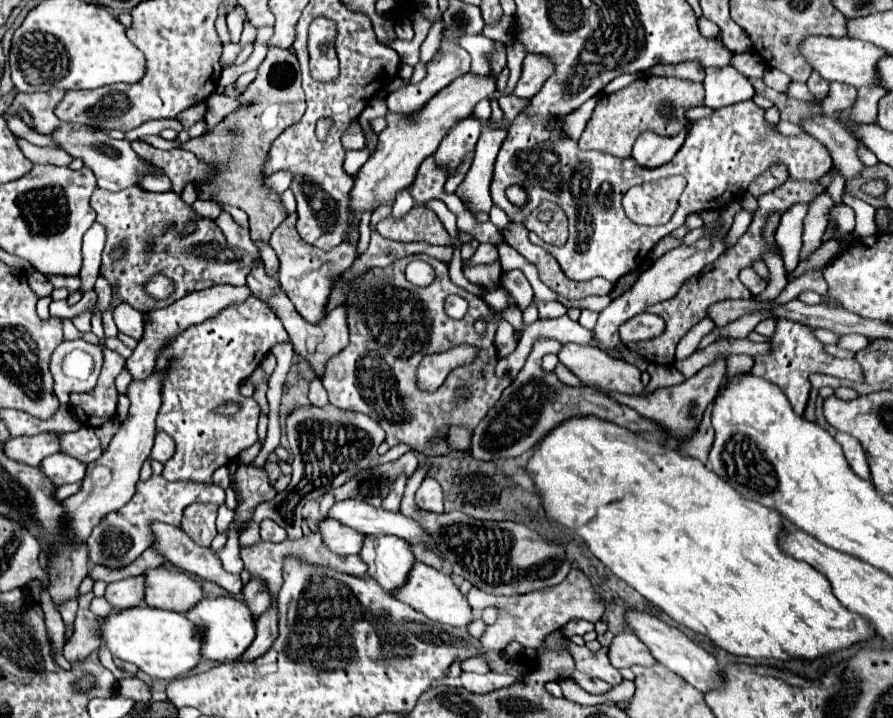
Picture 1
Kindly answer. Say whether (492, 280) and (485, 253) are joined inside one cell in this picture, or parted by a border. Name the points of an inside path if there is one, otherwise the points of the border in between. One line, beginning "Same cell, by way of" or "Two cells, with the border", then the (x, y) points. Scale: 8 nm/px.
Two cells, with the border (464, 267), (479, 264), (490, 265), (491, 263), (500, 260)

